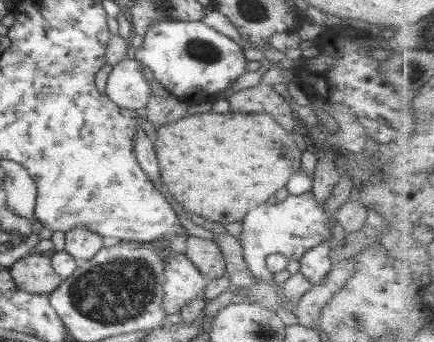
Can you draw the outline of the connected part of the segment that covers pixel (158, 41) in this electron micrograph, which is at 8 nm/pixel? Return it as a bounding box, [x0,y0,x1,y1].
[135,20,248,106]

